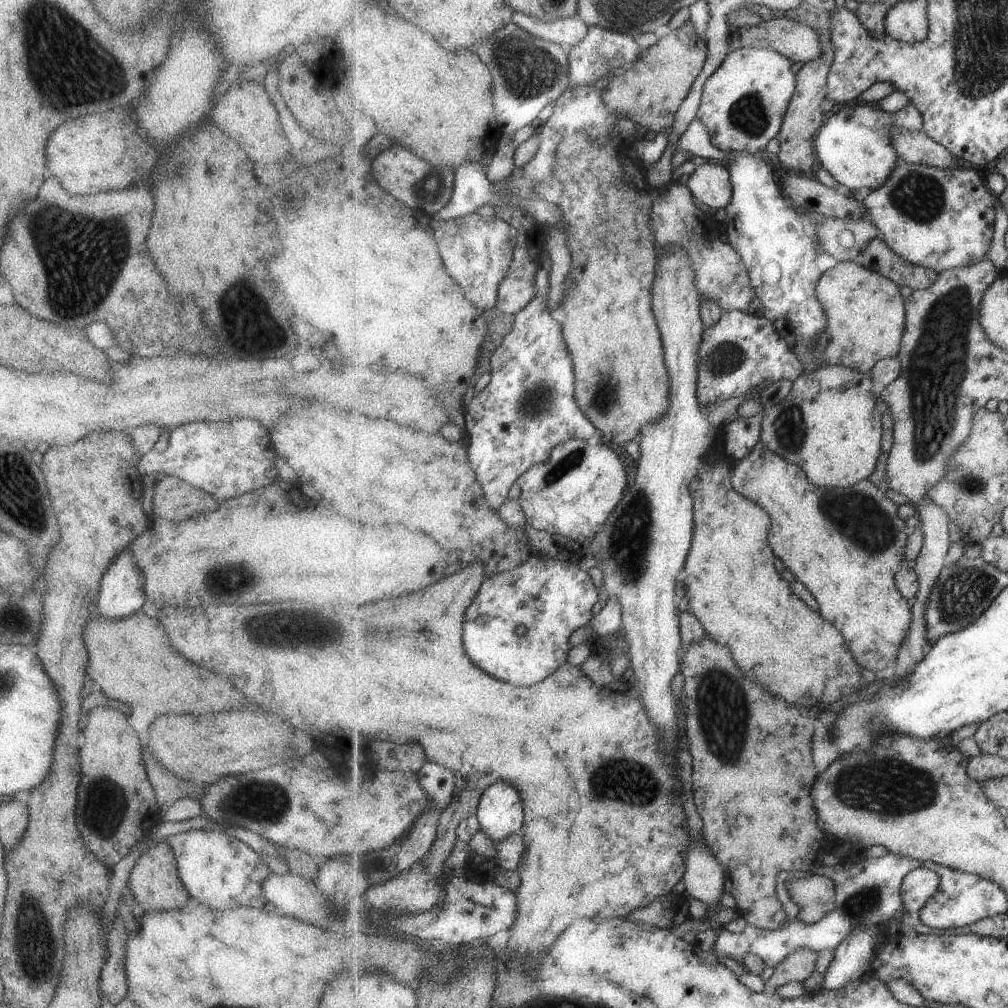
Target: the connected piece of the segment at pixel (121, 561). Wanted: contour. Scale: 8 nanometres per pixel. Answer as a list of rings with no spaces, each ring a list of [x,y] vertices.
[[[123,548],[103,573],[94,610],[101,618],[119,620],[138,612],[145,600],[143,574],[133,562],[131,550]]]

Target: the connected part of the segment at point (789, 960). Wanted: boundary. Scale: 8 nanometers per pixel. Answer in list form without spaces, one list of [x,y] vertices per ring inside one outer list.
[[[799,948],[797,952],[793,952],[775,967],[775,974],[765,982],[764,992],[767,994],[774,994],[776,988],[781,988],[789,984],[789,982],[803,981],[813,972],[815,972],[815,964],[817,964],[819,952],[813,950],[805,950]]]

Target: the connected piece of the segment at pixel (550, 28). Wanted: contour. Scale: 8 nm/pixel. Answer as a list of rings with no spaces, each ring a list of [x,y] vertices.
[[[515,12],[513,22],[533,36],[560,44],[567,49],[579,44],[587,36],[589,29],[588,24],[578,16],[546,21],[523,12]]]

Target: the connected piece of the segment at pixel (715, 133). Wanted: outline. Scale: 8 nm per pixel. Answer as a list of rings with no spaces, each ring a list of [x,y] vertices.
[[[738,47],[727,55],[707,80],[698,110],[717,148],[756,154],[778,136],[797,87],[793,63],[787,56],[764,48]]]

